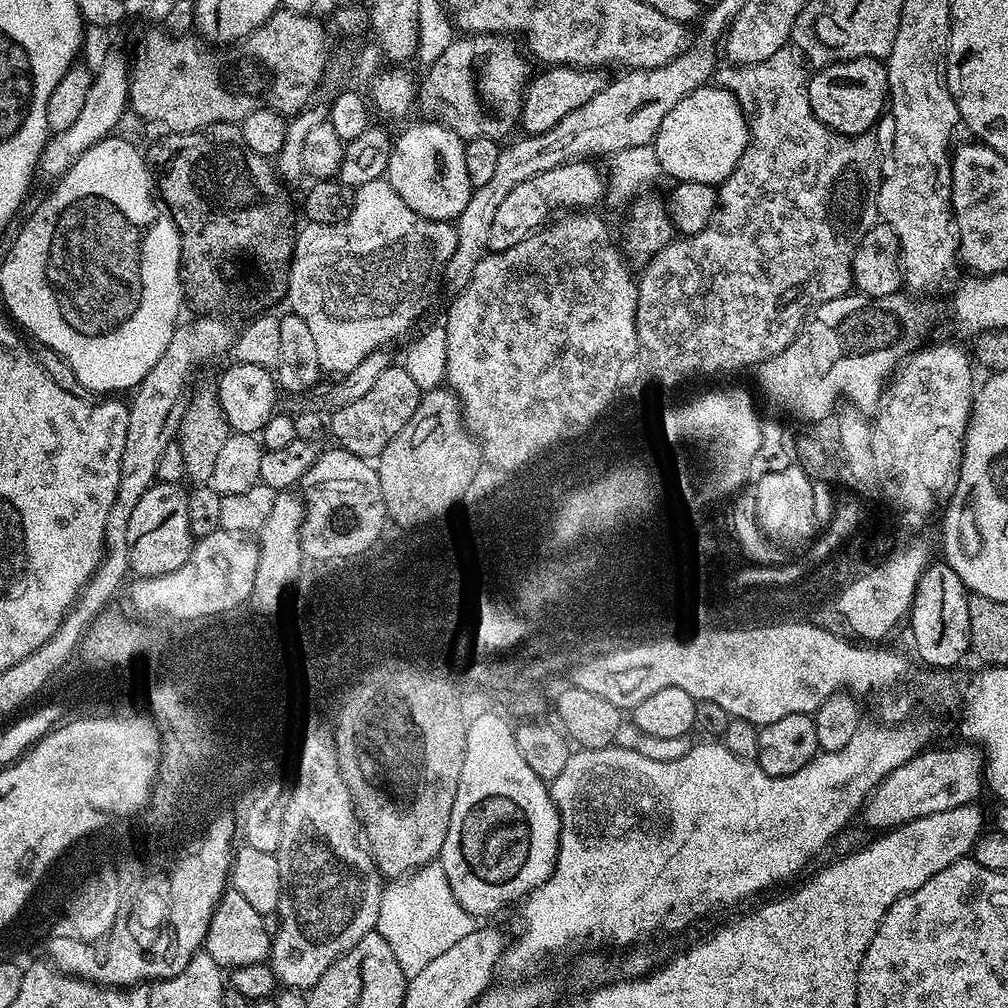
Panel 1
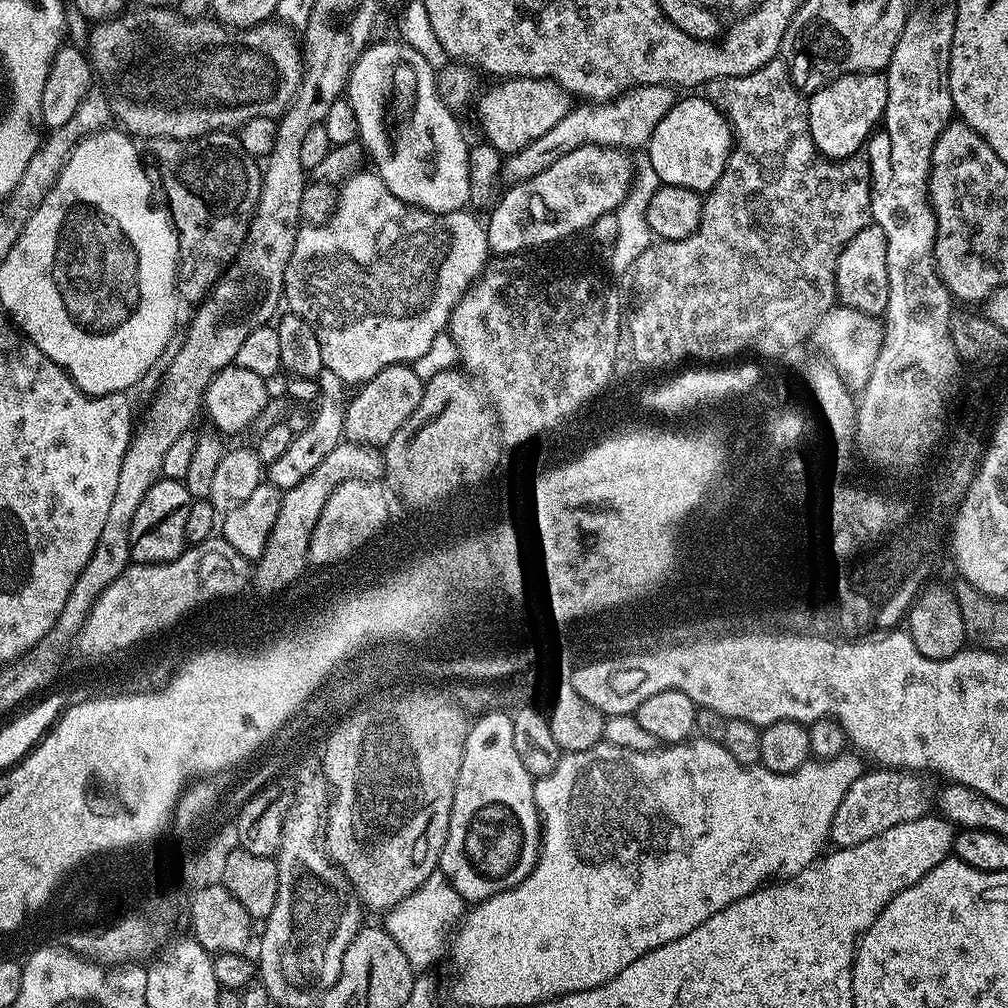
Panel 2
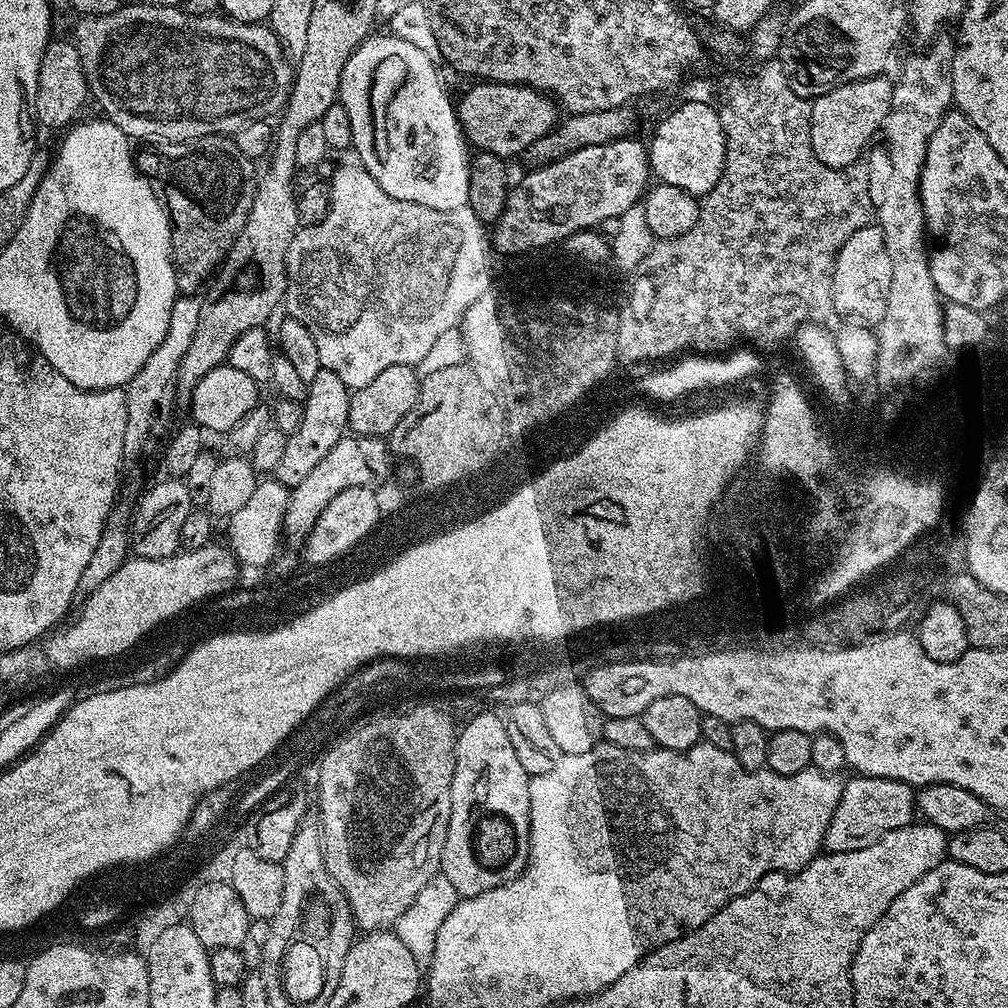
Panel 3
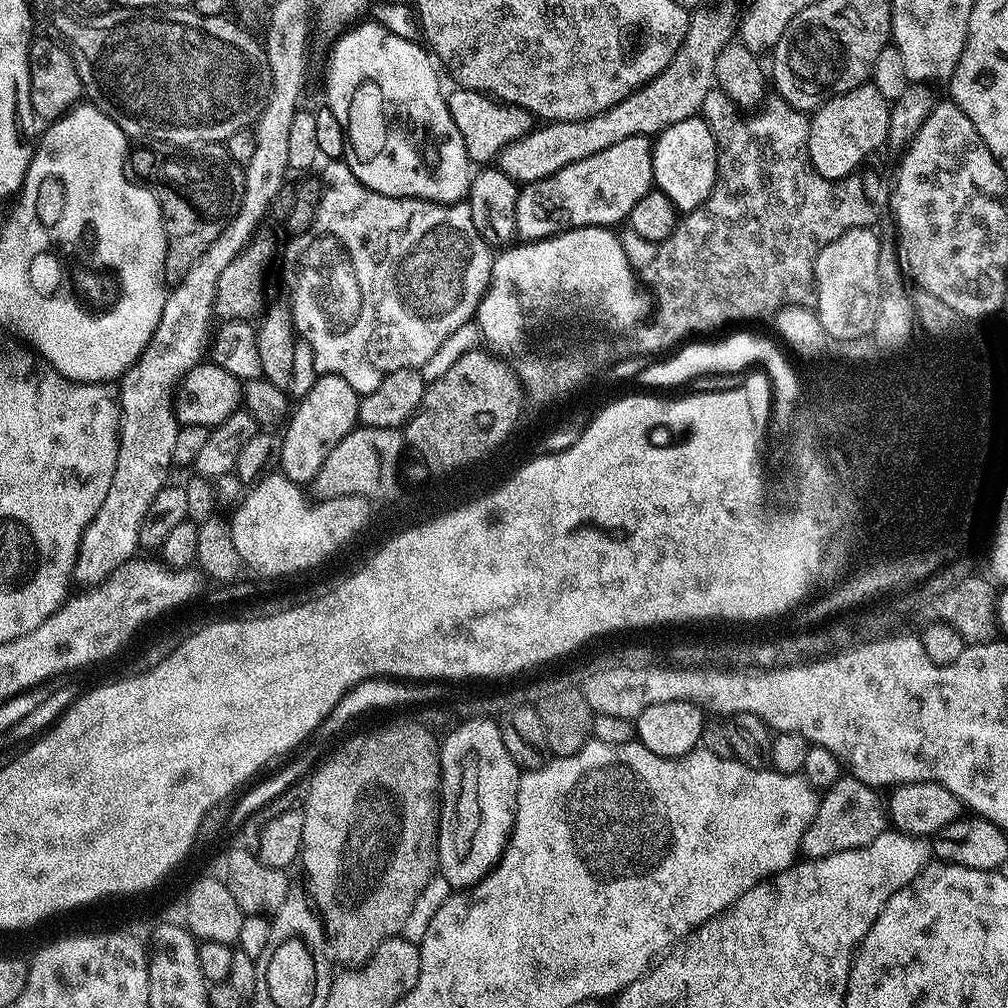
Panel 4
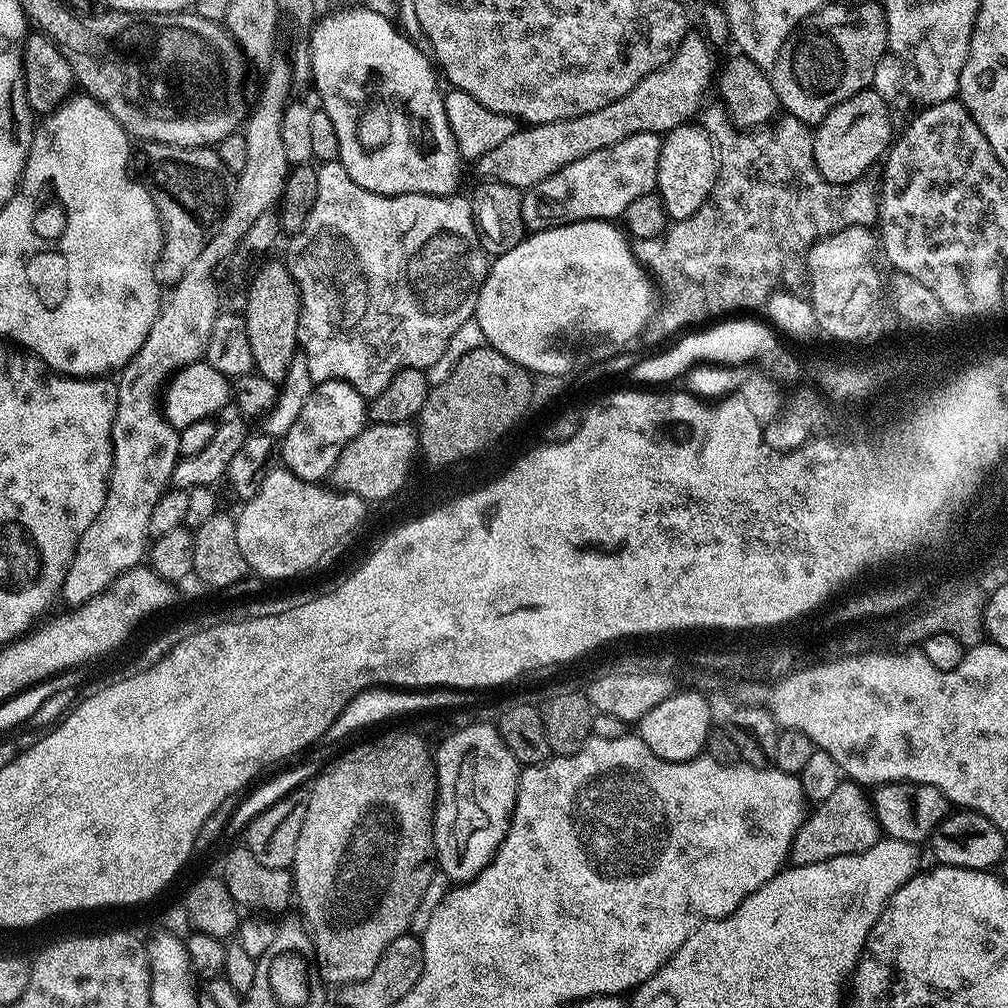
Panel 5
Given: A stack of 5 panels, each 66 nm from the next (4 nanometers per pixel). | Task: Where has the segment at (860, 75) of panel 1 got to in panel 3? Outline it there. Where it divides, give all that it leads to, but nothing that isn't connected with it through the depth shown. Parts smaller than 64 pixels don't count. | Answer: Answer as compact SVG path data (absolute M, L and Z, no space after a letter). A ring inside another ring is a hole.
M881 74L838 84L811 101L810 142L818 162L831 168L845 168L863 157L860 155L864 147L871 142L875 132L879 133L883 129L891 108L893 81L886 77Z

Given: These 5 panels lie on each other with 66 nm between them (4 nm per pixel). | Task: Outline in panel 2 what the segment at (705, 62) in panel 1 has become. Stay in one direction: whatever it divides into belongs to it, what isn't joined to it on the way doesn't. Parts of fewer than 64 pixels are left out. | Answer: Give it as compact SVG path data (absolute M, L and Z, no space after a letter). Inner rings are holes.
M646 84L625 92L615 101L584 102L575 105L553 130L548 130L546 134L542 134L542 137L532 140L530 145L505 157L500 172L501 183L512 187L528 181L571 150L580 149L582 145L619 147L624 150L647 145L654 127L675 104L676 94L673 91L675 92L675 89L669 85Z

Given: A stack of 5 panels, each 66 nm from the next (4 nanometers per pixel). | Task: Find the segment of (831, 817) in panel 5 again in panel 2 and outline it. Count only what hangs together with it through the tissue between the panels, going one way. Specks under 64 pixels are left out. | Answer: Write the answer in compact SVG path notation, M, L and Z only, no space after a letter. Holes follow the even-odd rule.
M881 767L880 772L867 771L854 782L838 808L832 823L831 843L836 848L858 846L870 842L878 834L890 830L890 826L902 826L902 822L914 822L929 815L928 788L923 775L912 770Z

